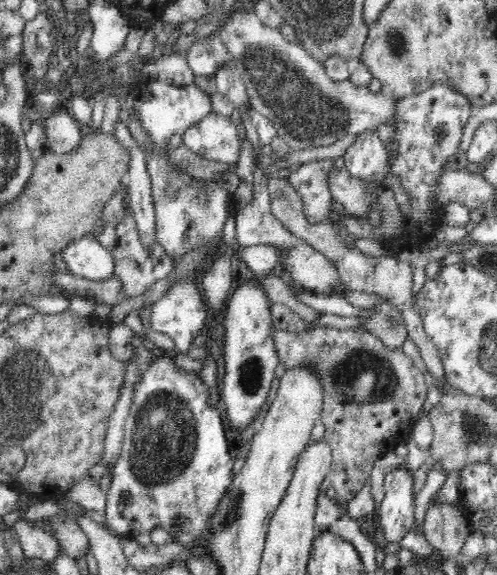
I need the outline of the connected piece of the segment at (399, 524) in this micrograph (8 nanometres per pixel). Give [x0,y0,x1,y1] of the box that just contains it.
[379,465,414,542]

